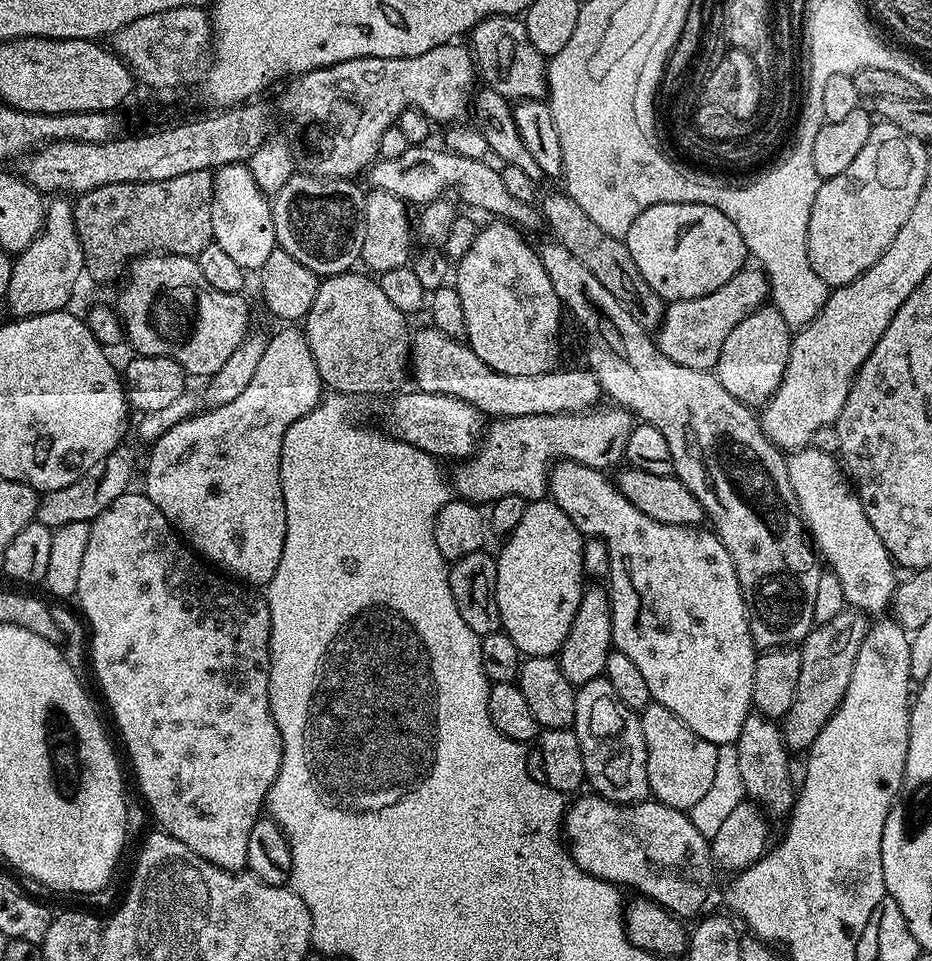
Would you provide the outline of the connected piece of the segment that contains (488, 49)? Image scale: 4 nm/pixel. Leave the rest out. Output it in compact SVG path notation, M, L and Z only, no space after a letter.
M491 16L474 25L470 33L470 51L476 61L478 76L487 87L511 102L541 100L548 94L546 58L534 50L534 42L526 34L523 19L515 16Z

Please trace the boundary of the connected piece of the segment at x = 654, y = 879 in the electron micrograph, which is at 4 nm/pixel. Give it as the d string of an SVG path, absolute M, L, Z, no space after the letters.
M595 794L587 795L581 795L576 798L581 800L576 800L573 804L571 801L567 805L562 829L566 847L576 865L599 880L609 880L611 884L625 889L633 888L633 893L656 900L681 918L689 918L695 912L703 913L704 903L712 892L712 845L709 837L701 834L694 826L687 811L666 806L655 798L642 800L639 804L616 804Z

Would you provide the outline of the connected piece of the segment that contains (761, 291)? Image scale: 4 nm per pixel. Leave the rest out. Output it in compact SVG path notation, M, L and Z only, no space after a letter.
M752 267L741 268L734 278L730 278L730 282L726 282L726 286L702 298L674 300L665 307L664 320L654 339L670 362L678 362L678 366L690 366L690 370L706 372L715 369L730 330L734 330L742 318L754 314L754 310L765 307L769 299L767 276L759 267Z

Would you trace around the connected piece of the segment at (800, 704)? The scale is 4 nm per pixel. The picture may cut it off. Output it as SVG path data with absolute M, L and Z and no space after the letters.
M845 610L838 618L830 618L830 622L816 624L799 645L798 690L794 694L794 706L790 706L782 721L783 732L808 732L808 740L814 742L822 726L836 713L850 686L856 655L870 627L869 621L864 619L863 611Z

